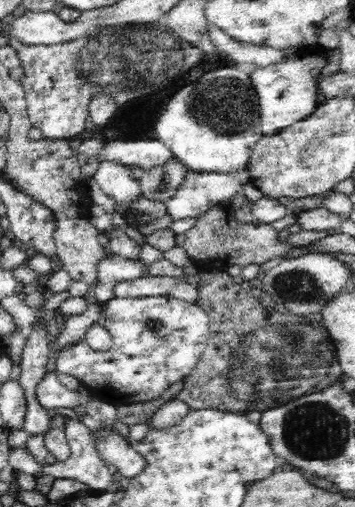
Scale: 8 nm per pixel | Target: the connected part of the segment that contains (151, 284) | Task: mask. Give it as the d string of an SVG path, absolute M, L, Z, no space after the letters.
M150 275L118 283L113 291L116 298L168 295L190 303L198 300L198 289L180 277Z

